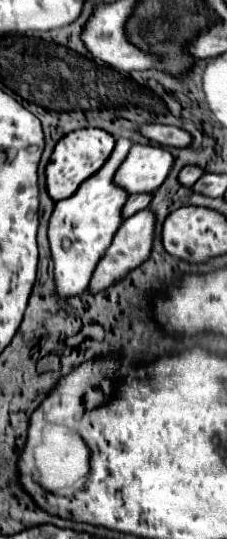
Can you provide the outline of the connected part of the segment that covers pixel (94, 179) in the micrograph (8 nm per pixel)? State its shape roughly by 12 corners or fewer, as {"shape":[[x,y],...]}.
{"shape":[[133,143],[113,153],[47,227],[55,293],[87,291],[123,221],[127,197],[111,183]]}

